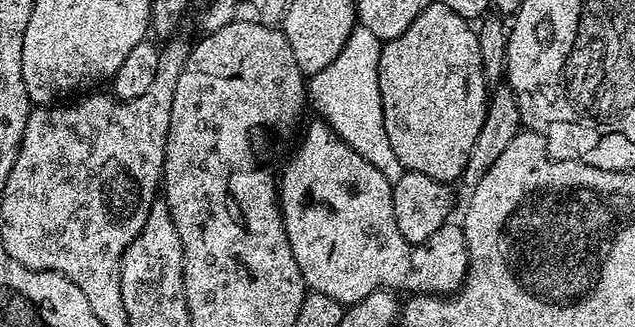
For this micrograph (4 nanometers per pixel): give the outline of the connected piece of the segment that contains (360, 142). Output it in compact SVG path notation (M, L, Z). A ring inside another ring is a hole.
M355 25L348 36L340 56L328 64L328 68L320 68L320 72L309 75L308 98L319 110L321 121L333 130L334 135L344 144L348 144L376 172L384 172L391 184L404 173L396 151L388 141L388 132L384 132L384 108L380 104L380 80L378 79L378 61L382 51L383 39L377 38L369 28Z

